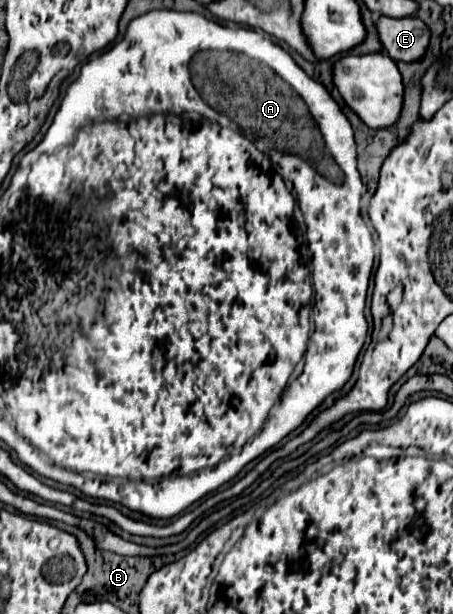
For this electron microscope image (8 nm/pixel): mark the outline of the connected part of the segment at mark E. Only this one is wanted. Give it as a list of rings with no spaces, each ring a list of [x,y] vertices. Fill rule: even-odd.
[[[381,17],[377,21],[377,29],[387,55],[395,61],[405,63],[419,61],[429,47],[431,31],[417,17],[405,17],[405,19]]]

